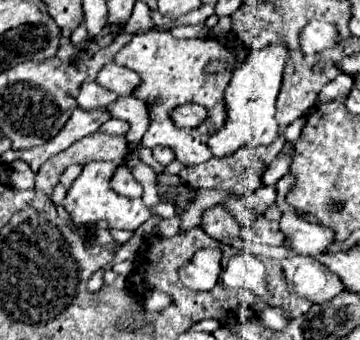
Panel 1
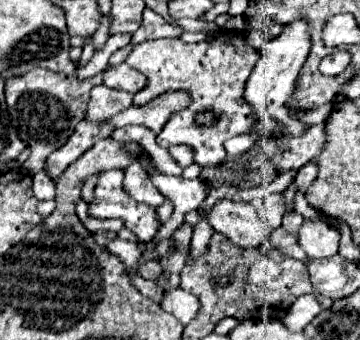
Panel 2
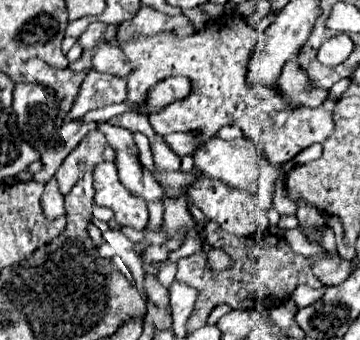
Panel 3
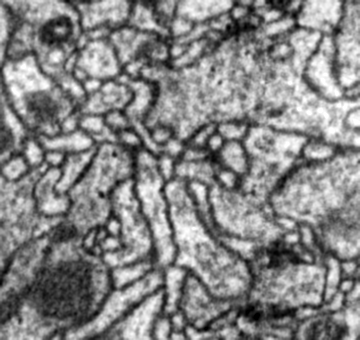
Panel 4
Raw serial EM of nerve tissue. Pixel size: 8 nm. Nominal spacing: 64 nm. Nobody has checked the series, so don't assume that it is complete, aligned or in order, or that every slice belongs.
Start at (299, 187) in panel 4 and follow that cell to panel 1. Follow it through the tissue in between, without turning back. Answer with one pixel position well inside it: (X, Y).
(338, 179)

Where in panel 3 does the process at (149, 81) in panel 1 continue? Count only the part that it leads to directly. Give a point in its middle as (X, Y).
(216, 60)

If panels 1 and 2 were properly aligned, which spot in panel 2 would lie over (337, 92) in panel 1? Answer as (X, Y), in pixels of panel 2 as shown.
(349, 88)

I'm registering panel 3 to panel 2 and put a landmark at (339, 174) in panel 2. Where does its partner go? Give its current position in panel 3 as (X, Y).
(333, 163)

